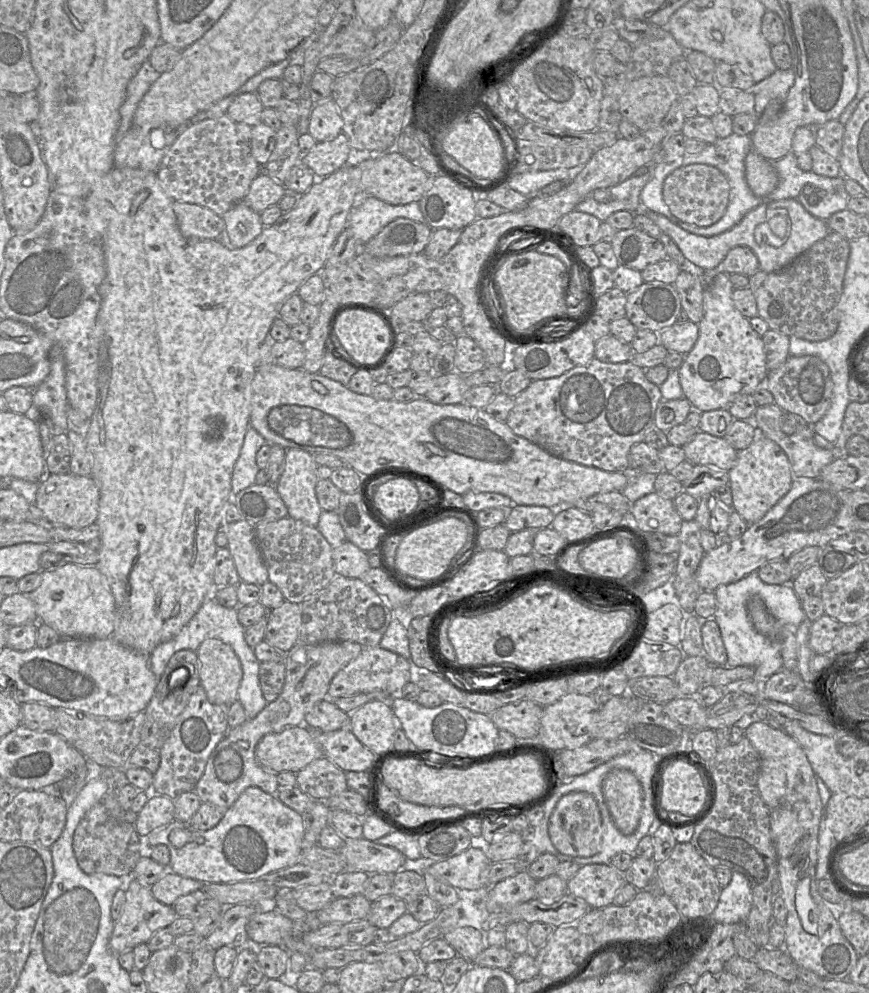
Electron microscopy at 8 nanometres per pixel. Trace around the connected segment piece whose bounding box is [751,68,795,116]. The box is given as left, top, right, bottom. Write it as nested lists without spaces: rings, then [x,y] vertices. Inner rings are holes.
[[[793,68],[777,69],[772,75],[755,83],[751,89],[755,98],[754,112],[758,116],[762,114],[767,104],[773,100],[784,101],[790,88],[795,83],[795,71]]]

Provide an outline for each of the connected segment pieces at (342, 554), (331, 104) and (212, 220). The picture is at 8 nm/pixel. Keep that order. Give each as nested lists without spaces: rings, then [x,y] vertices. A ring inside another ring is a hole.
[[[348,540],[332,549],[332,560],[337,576],[361,578],[370,569],[367,553]]]
[[[332,98],[316,103],[311,111],[308,133],[323,142],[337,137],[343,128],[339,108]]]
[[[173,201],[173,211],[180,232],[186,238],[208,240],[224,235],[224,220],[205,206]]]

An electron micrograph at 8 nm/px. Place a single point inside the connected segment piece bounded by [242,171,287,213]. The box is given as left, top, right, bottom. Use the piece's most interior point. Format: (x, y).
(264, 191)

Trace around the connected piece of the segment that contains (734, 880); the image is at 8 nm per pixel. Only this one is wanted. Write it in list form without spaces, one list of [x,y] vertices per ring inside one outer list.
[[[732,871],[730,883],[721,890],[716,909],[710,916],[713,924],[745,922],[752,907],[752,893],[748,880],[737,871]]]

